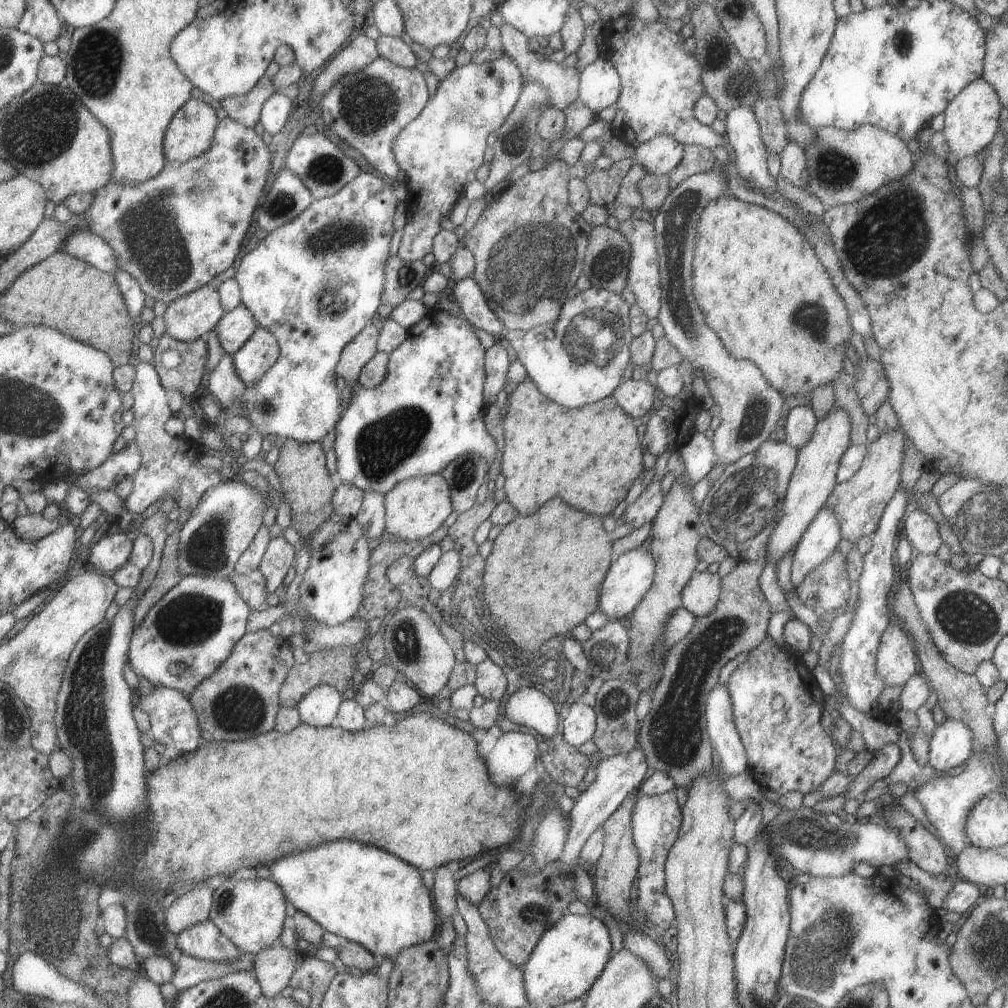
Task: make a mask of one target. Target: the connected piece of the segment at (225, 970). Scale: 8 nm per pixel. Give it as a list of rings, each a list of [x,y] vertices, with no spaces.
[[[244,951],[244,958],[240,958],[238,962],[208,962],[183,953],[178,958],[176,976],[172,983],[180,991],[184,991],[202,982],[210,982],[242,970],[250,971],[252,968],[255,969],[255,963],[252,962],[250,953],[246,951]]]

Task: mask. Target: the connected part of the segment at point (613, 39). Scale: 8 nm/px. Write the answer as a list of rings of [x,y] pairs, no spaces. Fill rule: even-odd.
[[[662,11],[656,22],[642,22],[632,15],[622,15],[617,20],[604,23],[602,56],[615,65],[622,79],[622,92],[616,102],[616,116],[611,122],[613,134],[635,148],[655,136],[664,135],[672,136],[676,142],[683,145],[696,145],[710,150],[714,150],[716,146],[723,146],[731,151],[729,140],[725,135],[714,132],[711,126],[702,124],[694,116],[694,106],[705,93],[702,68],[700,62],[696,60],[695,53],[684,50],[684,39],[680,36],[680,32],[672,30],[666,19]],[[630,19],[634,22],[630,28],[626,28]]]

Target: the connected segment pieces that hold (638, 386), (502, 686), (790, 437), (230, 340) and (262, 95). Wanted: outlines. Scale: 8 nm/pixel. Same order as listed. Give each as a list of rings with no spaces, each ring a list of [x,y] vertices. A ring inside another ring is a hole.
[[[626,378],[623,385],[619,386],[612,397],[623,407],[628,414],[640,419],[644,414],[652,412],[656,385],[651,384],[647,379],[634,380]]]
[[[492,657],[478,665],[479,677],[477,680],[482,700],[498,700],[502,702],[508,694],[509,678],[501,664]]]
[[[800,402],[793,403],[782,424],[786,434],[786,444],[796,449],[802,448],[812,438],[818,418],[812,407]]]
[[[244,304],[227,313],[216,330],[227,354],[234,355],[248,344],[260,327],[254,312]]]
[[[266,75],[250,94],[228,97],[226,100],[222,100],[221,104],[230,117],[246,126],[256,128],[260,122],[263,122],[264,107],[276,93],[274,79]]]

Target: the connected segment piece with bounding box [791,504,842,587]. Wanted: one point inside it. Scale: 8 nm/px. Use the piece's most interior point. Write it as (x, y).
(823, 535)

